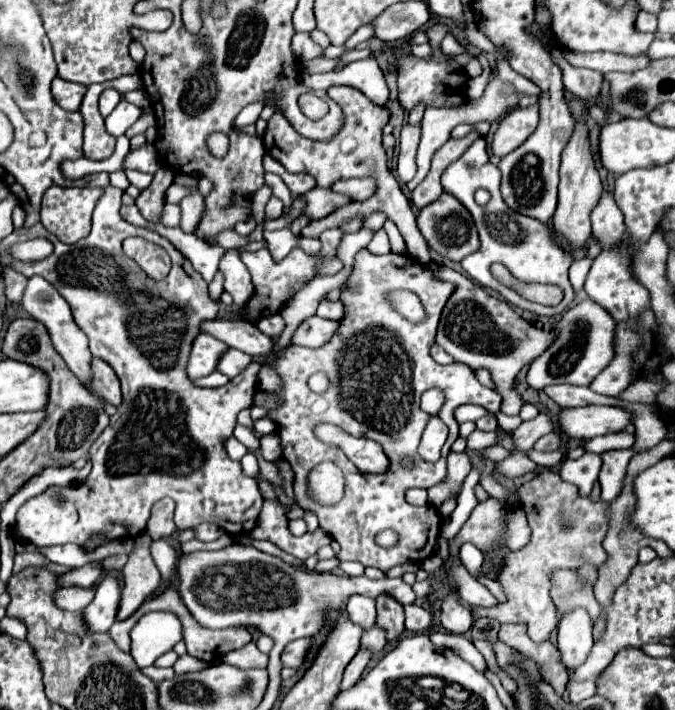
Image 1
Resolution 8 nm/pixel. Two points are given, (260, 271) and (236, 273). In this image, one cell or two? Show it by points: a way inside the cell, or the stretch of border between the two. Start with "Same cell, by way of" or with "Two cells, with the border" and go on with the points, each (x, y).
Two cells, with the border (235, 307), (245, 305), (255, 293), (251, 275), (245, 264), (243, 264), (240, 253)

